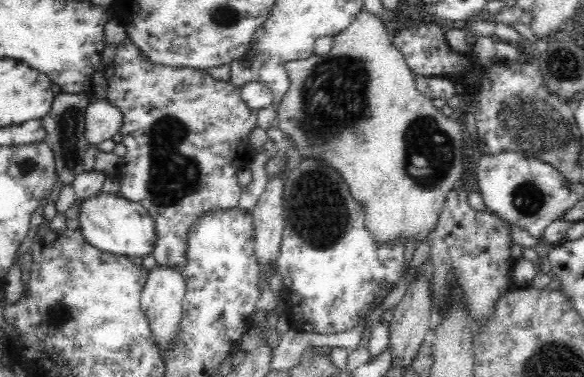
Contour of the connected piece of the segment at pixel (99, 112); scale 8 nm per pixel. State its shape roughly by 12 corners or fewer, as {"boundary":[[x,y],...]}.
{"boundary":[[93,100],[85,110],[85,138],[98,145],[120,133],[120,109]]}

